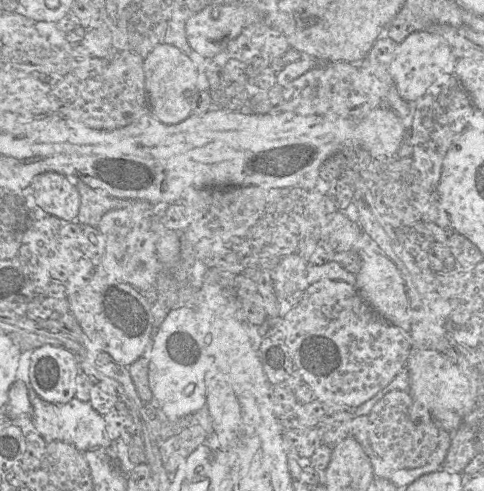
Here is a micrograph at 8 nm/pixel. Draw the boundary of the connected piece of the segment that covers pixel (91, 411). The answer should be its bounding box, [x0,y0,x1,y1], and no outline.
[16,351,115,453]

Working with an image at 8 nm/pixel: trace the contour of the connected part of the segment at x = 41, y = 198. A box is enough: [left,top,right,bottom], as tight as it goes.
[30,172,80,222]

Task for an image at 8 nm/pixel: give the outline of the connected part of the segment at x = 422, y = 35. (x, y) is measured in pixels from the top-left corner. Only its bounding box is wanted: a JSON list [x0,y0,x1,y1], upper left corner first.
[390,29,457,103]

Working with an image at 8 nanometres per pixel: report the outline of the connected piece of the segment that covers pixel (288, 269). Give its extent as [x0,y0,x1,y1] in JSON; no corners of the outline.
[271,252,308,317]

